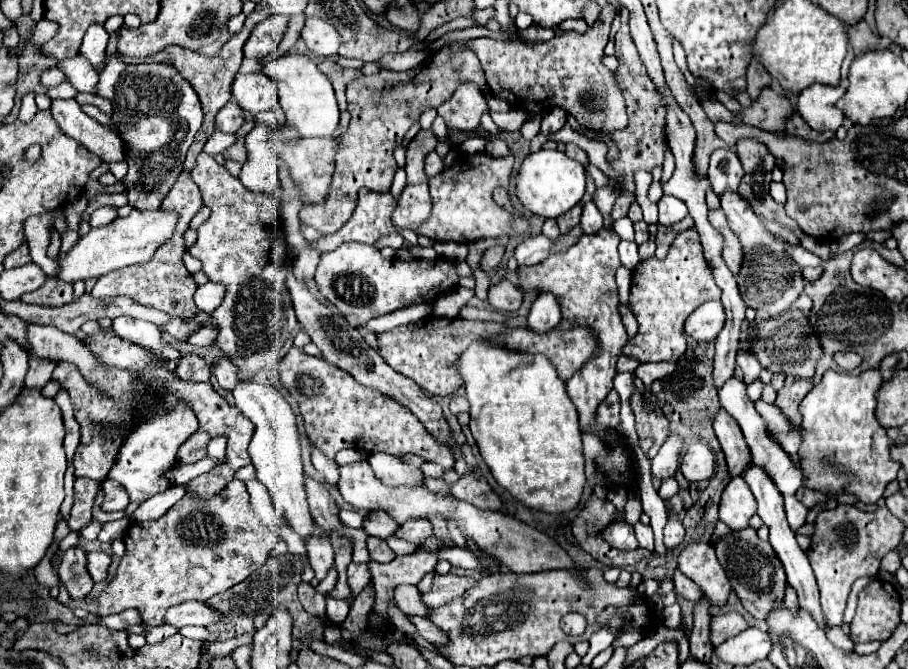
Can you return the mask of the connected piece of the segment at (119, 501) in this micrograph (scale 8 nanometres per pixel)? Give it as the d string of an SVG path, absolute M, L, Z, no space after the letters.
M106 478L104 482L102 482L102 492L104 492L104 500L102 500L102 504L100 504L100 508L104 510L104 512L116 512L116 510L124 510L126 506L128 506L128 494L124 492L124 488L118 484L118 482L114 482L114 480L110 480L110 478Z

